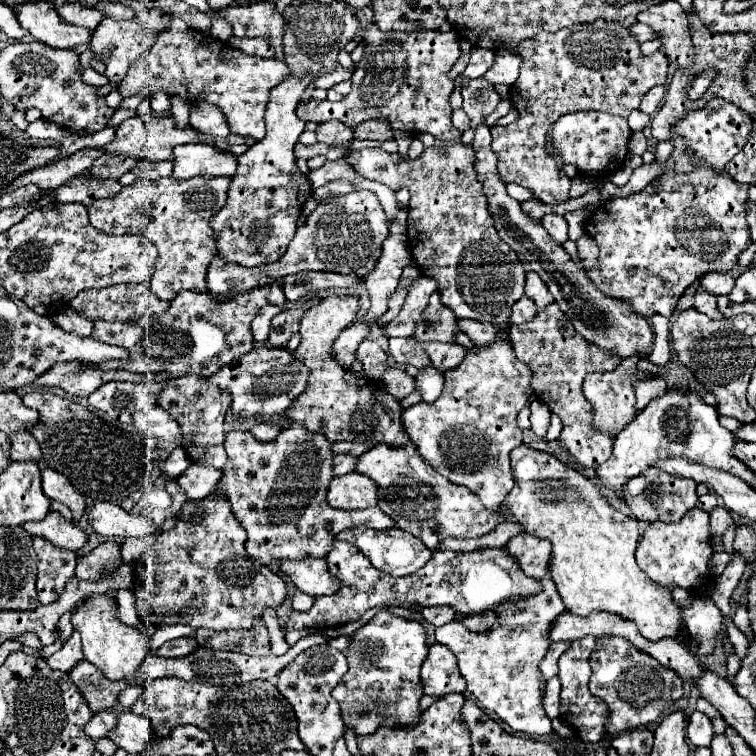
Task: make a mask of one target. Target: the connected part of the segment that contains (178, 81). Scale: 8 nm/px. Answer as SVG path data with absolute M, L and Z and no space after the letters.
M173 16L169 28L159 32L155 44L137 58L135 66L119 84L117 92L123 98L143 92L147 92L147 96L155 92L175 92L187 106L209 102L225 114L233 134L263 140L263 114L269 102L269 90L277 86L287 74L289 66L285 66L283 60L263 60L257 56L249 56L237 48L231 48L227 42L221 44L221 40L213 40L209 34L189 28L181 18Z

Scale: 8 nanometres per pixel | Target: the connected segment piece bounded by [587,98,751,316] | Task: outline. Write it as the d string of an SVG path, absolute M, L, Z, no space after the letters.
M711 98L703 108L687 112L671 128L671 136L681 138L683 144L695 152L697 164L693 172L679 174L669 170L653 180L653 184L647 184L641 192L627 198L601 202L599 208L591 212L587 232L599 246L599 266L587 270L587 276L601 292L625 300L637 314L651 316L653 312L657 312L663 316L671 316L683 290L691 286L697 278L701 278L705 272L729 272L737 266L739 254L751 244L745 220L749 184L739 184L723 172L725 164L745 146L749 132L749 114L723 98Z

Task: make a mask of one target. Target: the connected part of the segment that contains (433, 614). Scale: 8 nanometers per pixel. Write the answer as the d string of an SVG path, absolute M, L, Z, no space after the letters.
M437 606L437 608L423 608L421 616L433 624L433 626L443 626L447 622L455 620L455 612L451 606Z

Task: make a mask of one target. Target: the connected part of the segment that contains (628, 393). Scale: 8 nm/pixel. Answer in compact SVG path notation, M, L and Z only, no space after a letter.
M623 360L615 370L601 372L601 374L589 374L583 382L583 394L587 402L593 406L593 428L607 434L617 434L633 416L637 416L635 408L635 384L639 380L653 378L651 372L643 372L637 368L639 360Z

